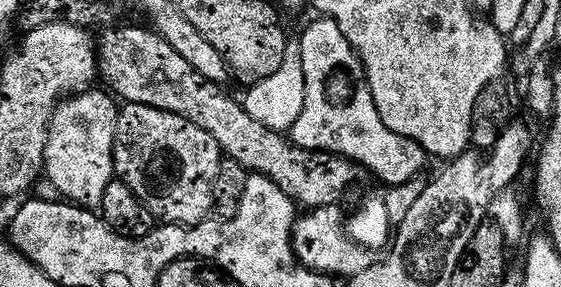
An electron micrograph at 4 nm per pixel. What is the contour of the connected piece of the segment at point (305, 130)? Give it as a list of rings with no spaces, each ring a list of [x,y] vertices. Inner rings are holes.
[[[315,18],[304,28],[304,33],[298,36],[300,42],[300,57],[302,58],[302,74],[306,82],[306,98],[302,102],[302,114],[293,122],[290,129],[290,139],[293,144],[303,148],[321,148],[327,152],[334,152],[338,156],[346,156],[349,160],[369,168],[380,180],[385,180],[385,185],[401,184],[407,180],[421,175],[425,170],[424,160],[426,153],[424,147],[402,134],[394,134],[382,122],[378,110],[374,106],[374,98],[370,94],[368,80],[364,76],[364,67],[358,58],[356,51],[346,42],[346,34],[338,30],[333,20],[327,18]],[[342,82],[344,97],[332,92],[331,84]]]

